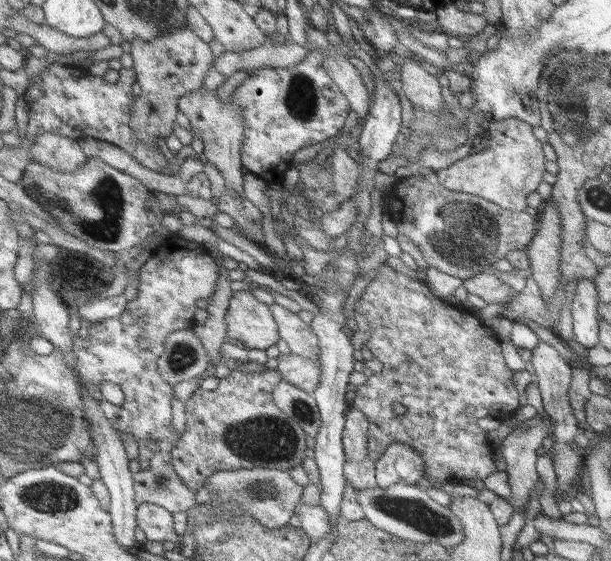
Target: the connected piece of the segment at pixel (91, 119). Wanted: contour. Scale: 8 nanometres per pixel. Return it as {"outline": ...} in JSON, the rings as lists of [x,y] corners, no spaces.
{"outline":[[[50,63],[40,75],[32,77],[26,93],[30,107],[27,129],[29,142],[34,144],[40,134],[46,133],[58,133],[75,140],[79,137],[98,137],[128,151],[142,166],[162,172],[168,165],[168,157],[160,151],[160,147],[144,143],[132,129],[137,71],[134,67],[122,68],[119,73],[120,79],[110,83],[104,76],[90,74],[85,67]]]}

